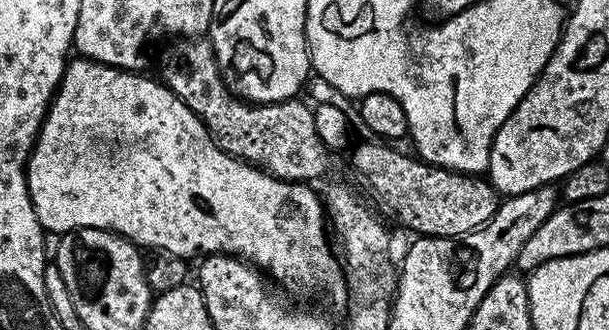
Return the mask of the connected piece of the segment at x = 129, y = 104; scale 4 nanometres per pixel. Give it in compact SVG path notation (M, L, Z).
M75 58L68 63L63 72L63 81L59 83L55 98L47 109L47 116L43 119L38 136L35 137L35 146L26 166L27 189L35 207L35 219L43 224L44 229L62 234L72 232L75 228L103 228L107 232L116 232L125 237L140 249L168 252L184 258L192 258L191 256L197 255L198 252L203 252L204 257L216 254L237 256L262 270L268 277L271 275L277 283L284 284L287 288L304 288L307 292L313 291L314 288L328 288L331 292L342 293L345 277L340 261L331 253L331 244L327 241L329 228L325 223L324 202L320 193L314 192L310 183L278 180L262 168L248 164L245 160L238 160L236 156L230 156L225 150L221 150L215 145L207 127L197 118L197 114L193 114L193 110L189 110L189 106L185 106L185 102L181 102L177 94L169 91L167 85L158 79L150 80L143 75L147 74L124 72L121 68L110 68L108 64L99 64L96 60Z

